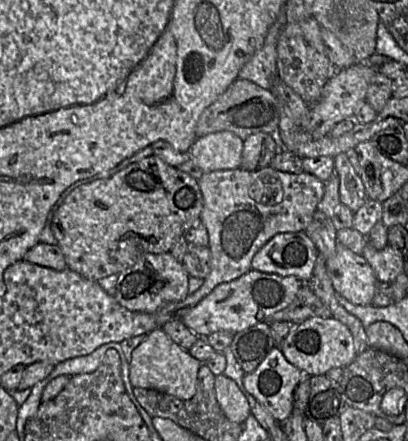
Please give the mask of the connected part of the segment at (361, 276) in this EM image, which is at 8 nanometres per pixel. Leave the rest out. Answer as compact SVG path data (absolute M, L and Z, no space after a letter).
M337 242L335 254L326 260L326 269L339 295L356 305L371 305L379 281L361 254Z

